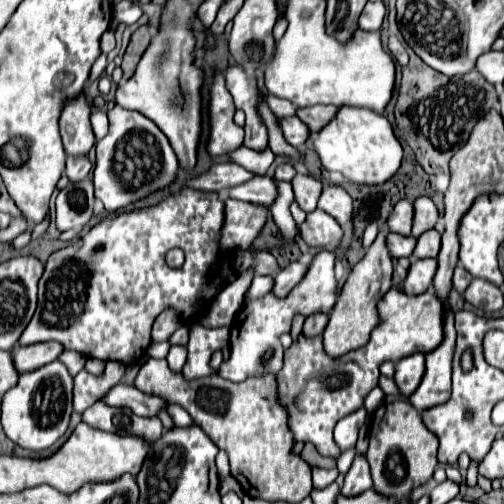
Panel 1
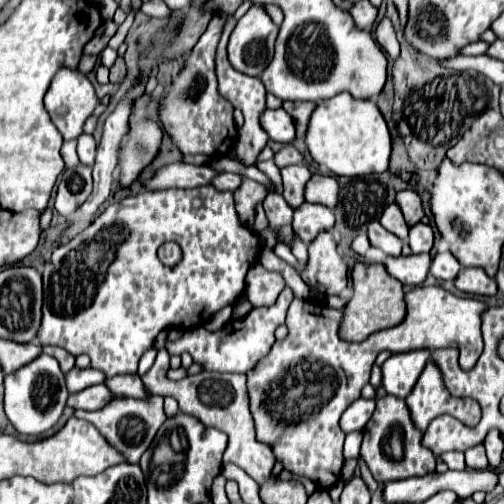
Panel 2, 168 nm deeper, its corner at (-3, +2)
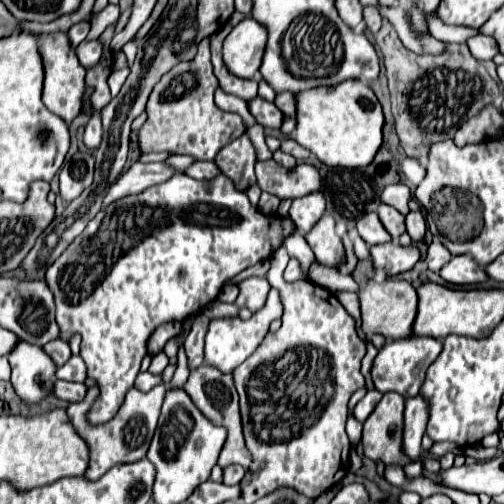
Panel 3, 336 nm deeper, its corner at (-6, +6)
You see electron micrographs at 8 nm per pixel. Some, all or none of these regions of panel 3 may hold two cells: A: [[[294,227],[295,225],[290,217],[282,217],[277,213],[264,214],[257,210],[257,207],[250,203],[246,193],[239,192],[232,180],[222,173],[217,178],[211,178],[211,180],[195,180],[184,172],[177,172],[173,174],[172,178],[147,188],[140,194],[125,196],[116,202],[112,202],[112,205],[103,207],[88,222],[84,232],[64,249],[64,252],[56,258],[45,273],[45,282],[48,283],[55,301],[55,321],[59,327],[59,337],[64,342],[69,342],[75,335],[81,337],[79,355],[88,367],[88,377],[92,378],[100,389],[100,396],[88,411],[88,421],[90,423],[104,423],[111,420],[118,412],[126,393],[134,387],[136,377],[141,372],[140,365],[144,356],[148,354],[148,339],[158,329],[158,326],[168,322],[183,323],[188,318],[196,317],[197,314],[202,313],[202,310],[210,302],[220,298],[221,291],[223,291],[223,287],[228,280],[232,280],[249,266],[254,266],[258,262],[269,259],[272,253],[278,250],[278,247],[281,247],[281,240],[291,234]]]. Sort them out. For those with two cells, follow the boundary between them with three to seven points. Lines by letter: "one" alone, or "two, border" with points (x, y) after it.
A: one

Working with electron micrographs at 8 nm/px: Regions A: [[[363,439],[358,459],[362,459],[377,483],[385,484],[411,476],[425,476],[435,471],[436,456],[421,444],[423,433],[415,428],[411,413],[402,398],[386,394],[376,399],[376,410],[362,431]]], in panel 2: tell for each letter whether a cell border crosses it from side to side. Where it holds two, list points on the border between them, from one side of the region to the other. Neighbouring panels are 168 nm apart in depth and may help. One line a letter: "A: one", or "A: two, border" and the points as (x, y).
A: one

